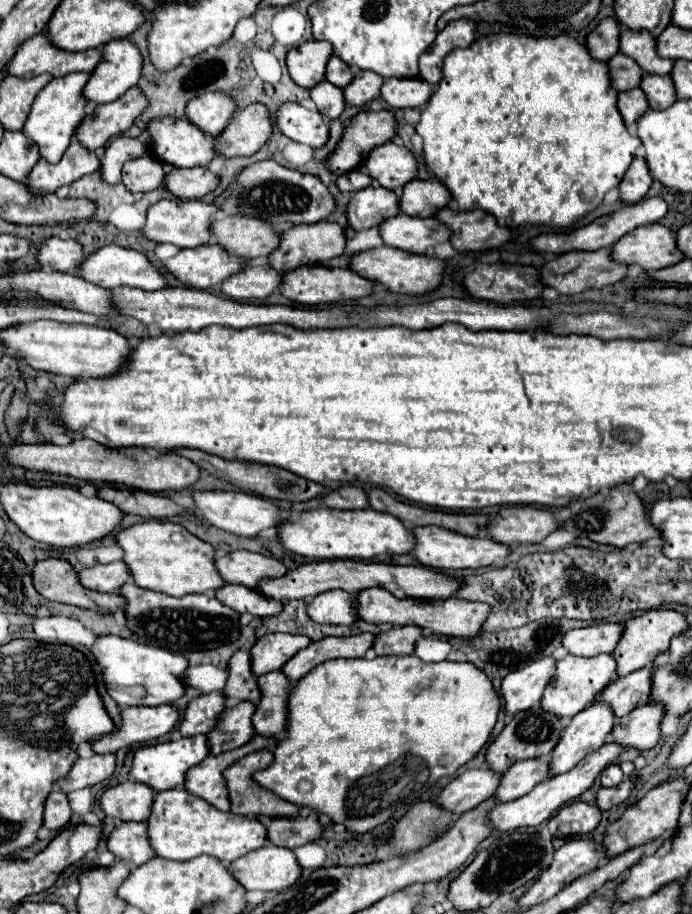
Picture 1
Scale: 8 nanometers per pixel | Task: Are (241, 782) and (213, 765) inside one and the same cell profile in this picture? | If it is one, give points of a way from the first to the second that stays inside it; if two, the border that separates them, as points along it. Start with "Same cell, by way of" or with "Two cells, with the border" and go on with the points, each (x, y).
Two cells, with the border (230, 811), (231, 803), (222, 773), (231, 764), (234, 764), (234, 761), (240, 760), (250, 753), (257, 752), (257, 750), (271, 748)

